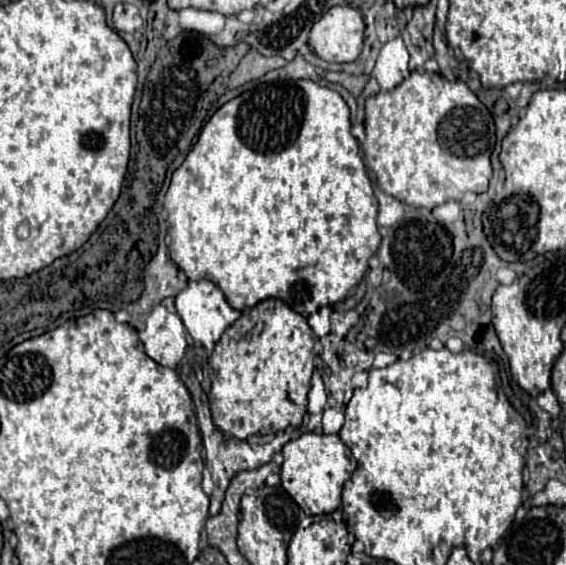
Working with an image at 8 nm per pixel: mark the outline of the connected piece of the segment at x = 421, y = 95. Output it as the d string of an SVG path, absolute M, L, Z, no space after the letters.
M413 71L401 85L397 85L393 91L387 91L387 93L377 93L373 97L367 99L365 103L365 133L367 133L367 139L363 143L363 151L365 151L365 161L367 165L375 171L377 175L377 183L379 183L379 189L399 201L403 201L405 205L405 213L409 209L415 209L415 207L427 207L427 209L433 209L437 205L443 205L447 201L461 201L465 197L465 193L485 193L487 187L489 187L489 179L491 179L491 153L493 153L493 147L495 147L495 123L493 123L493 117L489 113L489 109L477 99L477 95L463 83L463 81L449 81L445 77L441 77L439 73L417 73Z

